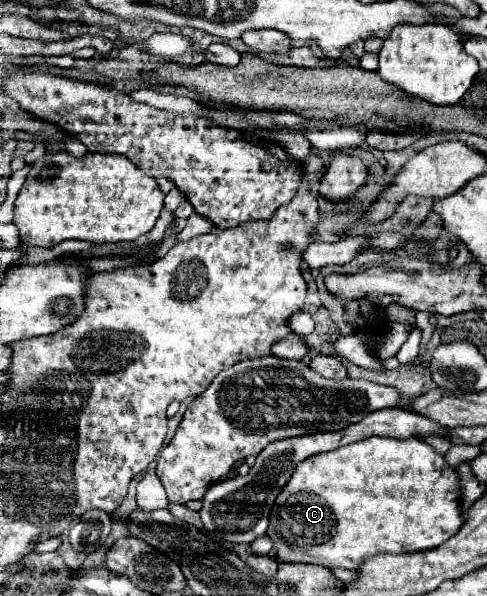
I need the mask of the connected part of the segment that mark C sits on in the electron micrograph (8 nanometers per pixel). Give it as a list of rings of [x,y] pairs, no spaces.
[[[368,437],[300,463],[296,475],[292,475],[288,487],[284,487],[272,507],[268,535],[278,551],[278,561],[288,559],[288,563],[354,569],[368,555],[416,553],[438,547],[454,537],[462,525],[460,477],[458,471],[446,463],[444,455],[436,453],[418,437]]]

